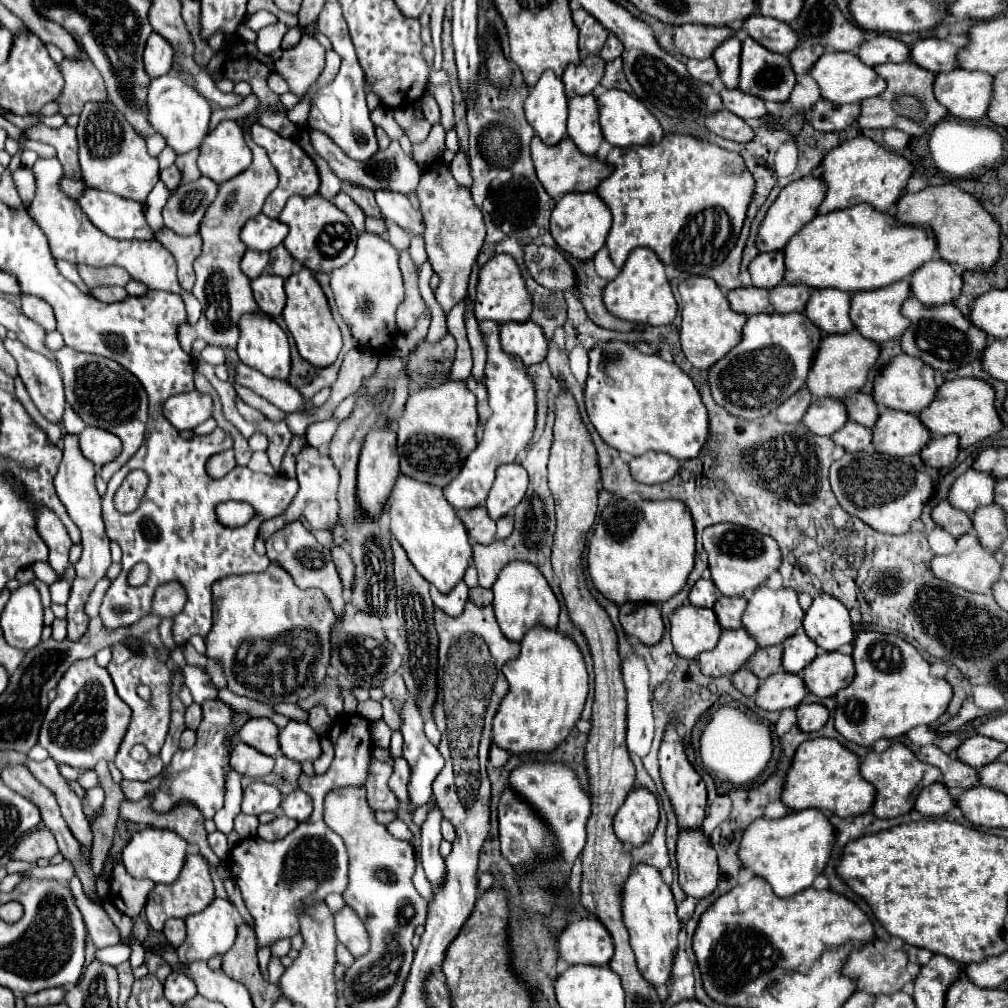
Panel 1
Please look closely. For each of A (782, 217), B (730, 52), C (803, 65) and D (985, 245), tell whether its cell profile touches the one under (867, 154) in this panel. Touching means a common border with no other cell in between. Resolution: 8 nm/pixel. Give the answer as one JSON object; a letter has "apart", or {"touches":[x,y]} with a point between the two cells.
{"A":{"touches":[824,193]},"B":"apart","C":"apart","D":{"touches":[897,199]}}

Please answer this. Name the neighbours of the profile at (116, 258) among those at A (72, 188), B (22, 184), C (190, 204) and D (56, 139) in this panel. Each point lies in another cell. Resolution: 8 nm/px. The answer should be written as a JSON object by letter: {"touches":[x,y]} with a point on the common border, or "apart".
{"A":{"touches":[64,192]},"B":{"touches":[35,184]},"C":"apart","D":{"touches":[61,164]}}

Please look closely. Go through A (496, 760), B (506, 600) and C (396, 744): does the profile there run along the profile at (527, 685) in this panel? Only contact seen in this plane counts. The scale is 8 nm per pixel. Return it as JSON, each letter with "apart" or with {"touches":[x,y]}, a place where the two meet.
{"A":{"touches":[501,747]},"B":{"touches":[534,627]},"C":"apart"}

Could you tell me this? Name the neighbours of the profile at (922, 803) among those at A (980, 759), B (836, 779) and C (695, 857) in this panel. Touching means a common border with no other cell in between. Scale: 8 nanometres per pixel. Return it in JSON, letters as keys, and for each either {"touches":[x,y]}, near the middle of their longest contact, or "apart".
{"A":"apart","B":"apart","C":"apart"}

